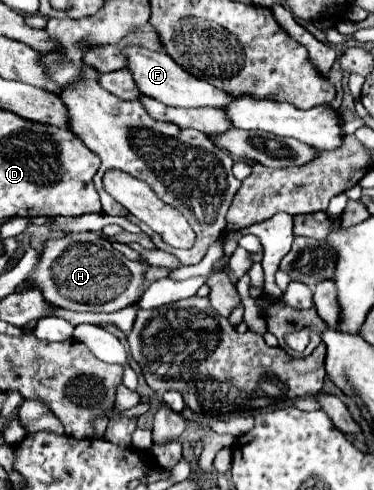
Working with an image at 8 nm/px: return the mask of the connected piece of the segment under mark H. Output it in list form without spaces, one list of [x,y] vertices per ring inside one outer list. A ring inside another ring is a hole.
[[[71,233],[59,239],[49,239],[43,245],[39,263],[29,275],[29,283],[31,287],[41,289],[41,295],[53,307],[111,313],[139,301],[145,269],[145,263],[125,259],[123,253],[119,253],[107,239],[99,237],[97,233]]]

